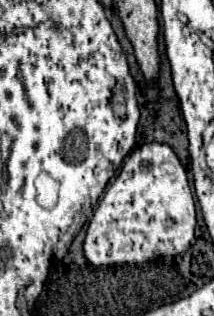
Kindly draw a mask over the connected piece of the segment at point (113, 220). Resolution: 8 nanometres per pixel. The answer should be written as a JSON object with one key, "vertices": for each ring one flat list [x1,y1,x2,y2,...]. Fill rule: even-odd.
{"vertices":[[162,143,140,145,126,159,120,175,110,183,102,201,94,209,94,215,86,229,84,257,94,265,120,265,120,263,142,263,154,257,176,257,184,253,195,238,196,207,186,171,176,153]]}

